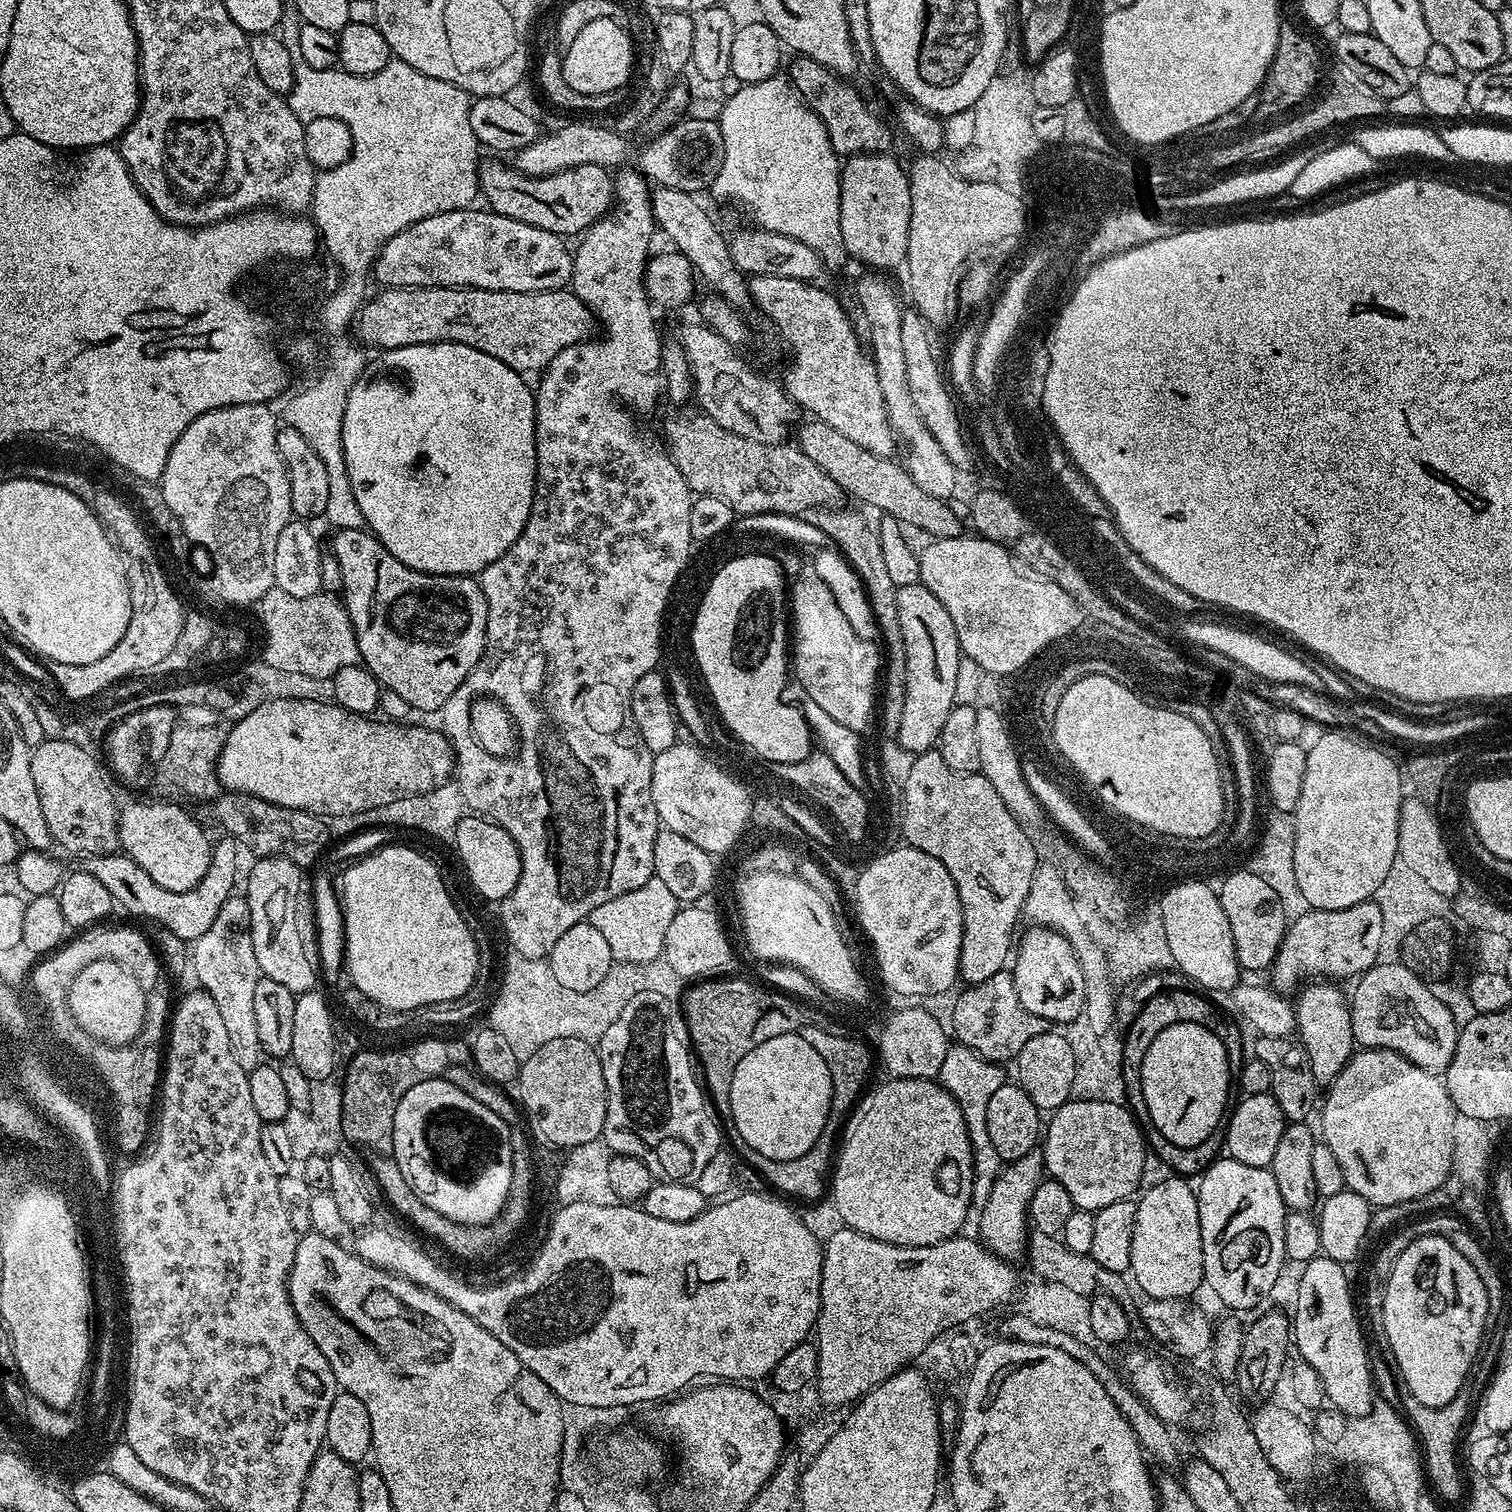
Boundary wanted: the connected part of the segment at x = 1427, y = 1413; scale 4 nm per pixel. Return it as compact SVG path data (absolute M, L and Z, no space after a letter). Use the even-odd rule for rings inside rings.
M1403 1381L1397 1383L1397 1388L1402 1406L1407 1412L1405 1412L1405 1415L1419 1438L1424 1468L1431 1487L1435 1490L1437 1497L1443 1501L1454 1502L1459 1497L1461 1499L1464 1494L1464 1486L1462 1490L1462 1480L1456 1464L1456 1450L1458 1440L1459 1438L1461 1440L1470 1416L1470 1396L1456 1395L1446 1406L1430 1407L1423 1406L1422 1402L1418 1402L1418 1398L1414 1397L1410 1388Z

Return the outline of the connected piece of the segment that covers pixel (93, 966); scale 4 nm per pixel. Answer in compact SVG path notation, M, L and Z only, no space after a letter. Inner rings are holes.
M113 960L90 962L90 967L81 975L80 981L74 982L72 1005L75 1012L80 1012L82 1026L86 1026L88 1032L96 1032L96 1036L104 1036L104 1040L113 1040L113 1042L128 1040L128 1036L136 1036L142 1030L146 1018L146 994L142 986L134 978L132 972Z

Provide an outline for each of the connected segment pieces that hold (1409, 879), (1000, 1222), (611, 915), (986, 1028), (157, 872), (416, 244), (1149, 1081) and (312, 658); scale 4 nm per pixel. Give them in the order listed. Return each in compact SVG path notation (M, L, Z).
M1396 859L1382 885L1378 886L1375 902L1382 911L1382 939L1378 946L1377 963L1394 964L1400 961L1400 950L1406 934L1412 933L1418 925L1425 924L1430 918L1449 919L1453 915L1451 899L1430 886L1410 866Z
M1040 1150L1027 1152L1022 1158L1005 1163L1003 1167L1000 1177L993 1182L992 1189L984 1200L984 1209L980 1212L978 1239L995 1256L1016 1262L1019 1256L1021 1259L1025 1255L1026 1241L1030 1235L1030 1198L1034 1198L1034 1190L1038 1190L1038 1186L1046 1179L1044 1153Z
M653 878L646 882L646 886L638 886L638 890L610 898L610 902L602 902L602 906L588 916L587 923L606 937L615 963L646 964L663 957L666 930L672 928L677 911L678 901L674 894L670 894L662 881Z
M1005 970L999 972L998 974L994 974L994 978L986 978L986 982L978 982L977 984L967 985L967 987L965 987L963 990L965 992L957 998L956 1005L954 1005L952 1008L952 1028L950 1024L950 1032L954 1037L955 1043L965 1044L967 1048L974 1050L982 1058L992 1060L995 1064L1001 1066L1007 1065L1007 1060L1008 1063L1015 1061L1016 1056L1022 1050L1022 1046L1026 1046L1026 1042L1030 1042L1030 1038L1038 1038L1038 1034L1046 1034L1048 1031L1050 1031L1049 1020L1047 1020L1046 1018L1038 1018L1038 1014L1030 1014L1030 1010L1026 1010L1026 1006L1022 1006L1022 1002L1018 999L1018 990L1014 990L1014 982L1012 981L1011 971Z
M179 803L128 804L119 809L118 834L122 852L146 870L166 891L188 891L198 886L210 866L213 841Z
M469 206L462 210L450 210L446 214L434 214L406 226L394 238L380 248L374 261L374 280L384 288L481 288L495 292L545 292L555 288L568 288L572 282L571 247L567 248L565 237L483 207Z
M1175 1024L1166 1026L1166 1030L1162 1030L1146 1050L1144 1092L1148 1092L1148 1105L1152 1108L1152 1116L1156 1116L1156 1124L1160 1124L1176 1144L1196 1144L1196 1140L1202 1140L1212 1124L1216 1124L1216 1116L1220 1116L1220 1104L1224 1104L1224 1064L1228 1049L1225 1041L1216 1035L1213 1029L1197 1024Z
M272 587L259 600L260 624L264 627L262 659L279 670L292 670L313 678L332 678L343 667L360 664L358 638L350 622L343 599L336 594L317 594L296 598L285 590Z

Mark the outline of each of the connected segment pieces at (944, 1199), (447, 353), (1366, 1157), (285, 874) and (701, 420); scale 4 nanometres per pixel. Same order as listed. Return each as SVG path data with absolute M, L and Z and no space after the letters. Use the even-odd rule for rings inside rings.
M918 1078L885 1079L885 1084L877 1088L869 1087L856 1101L850 1115L842 1125L842 1139L834 1156L834 1167L830 1173L830 1199L836 1203L843 1227L858 1230L858 1234L866 1234L870 1238L878 1238L878 1242L890 1242L894 1246L934 1246L943 1240L949 1240L961 1231L960 1228L968 1220L968 1207L972 1204L972 1147L966 1130L966 1118L962 1118L962 1110L958 1102L935 1079L919 1080Z
M419 344L402 346L381 351L377 360L369 359L364 365L364 373L354 382L346 398L346 414L342 418L342 450L346 458L347 491L352 491L352 500L365 520L367 531L377 536L406 566L426 574L439 576L475 577L483 568L490 566L522 534L532 513L532 499L536 489L536 397L523 375L515 372L506 362L474 350L474 346L461 344Z
M1364 1048L1357 1051L1349 1060L1348 1065L1338 1074L1333 1084L1327 1085L1328 1097L1323 1097L1320 1112L1320 1128L1324 1131L1323 1143L1330 1146L1334 1158L1338 1158L1338 1164L1342 1166L1342 1174L1347 1191L1354 1194L1362 1194L1368 1203L1377 1209L1396 1208L1400 1204L1411 1205L1418 1198L1430 1194L1430 1190L1438 1190L1449 1179L1453 1171L1452 1155L1454 1154L1454 1120L1458 1113L1452 1105L1450 1094L1446 1090L1443 1079L1437 1073L1427 1072L1422 1066L1416 1066L1414 1062L1408 1061L1402 1054L1392 1052L1390 1049Z
M261 856L255 863L248 872L246 899L250 910L248 931L252 933L254 958L258 960L261 977L280 982L286 990L297 994L311 992L318 984L311 879L305 869L281 856Z
M680 410L664 424L663 447L671 456L674 466L682 470L682 478L686 478L689 488L696 496L722 498L722 502L730 502L732 509L740 511L737 517L753 516L754 514L790 514L796 515L801 508L821 504L824 501L836 504L842 500L840 487L822 466L814 466L810 458L795 443L763 444L750 438L742 438L742 434L730 434L730 430L722 430L714 418L697 414L695 411Z

